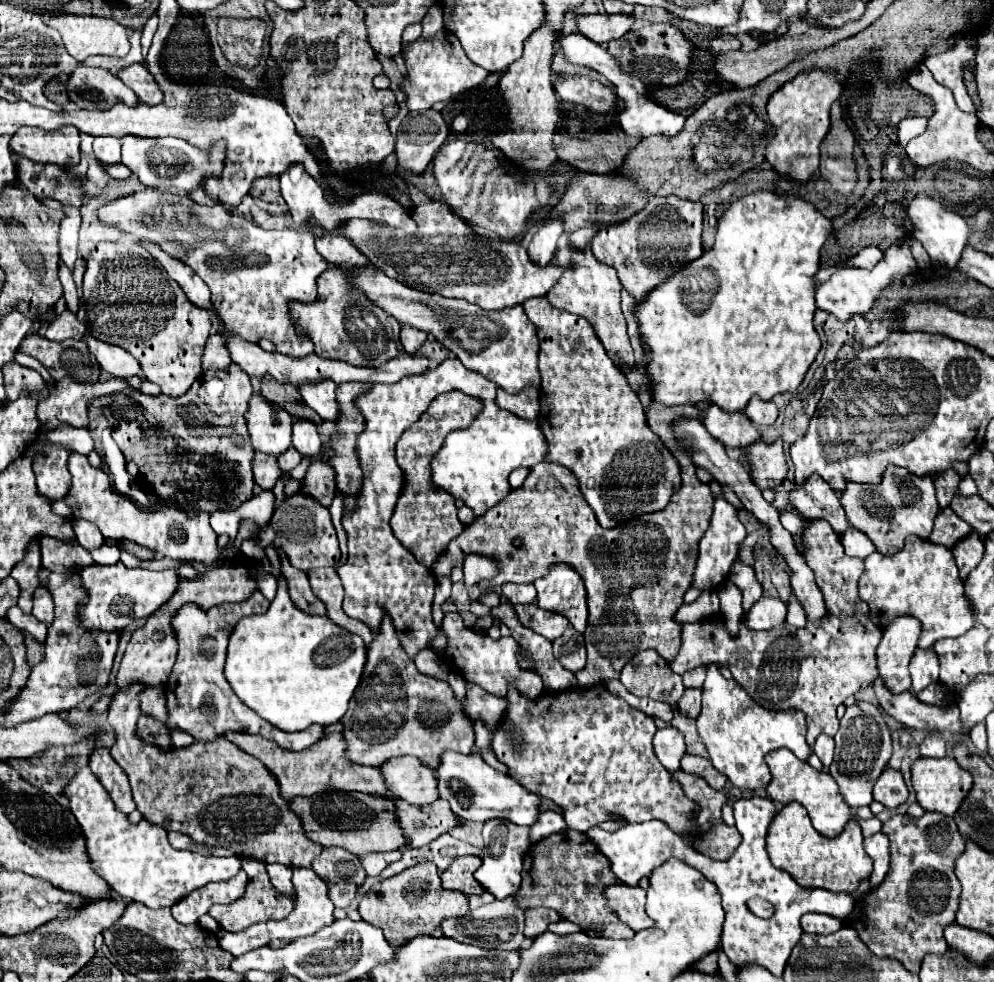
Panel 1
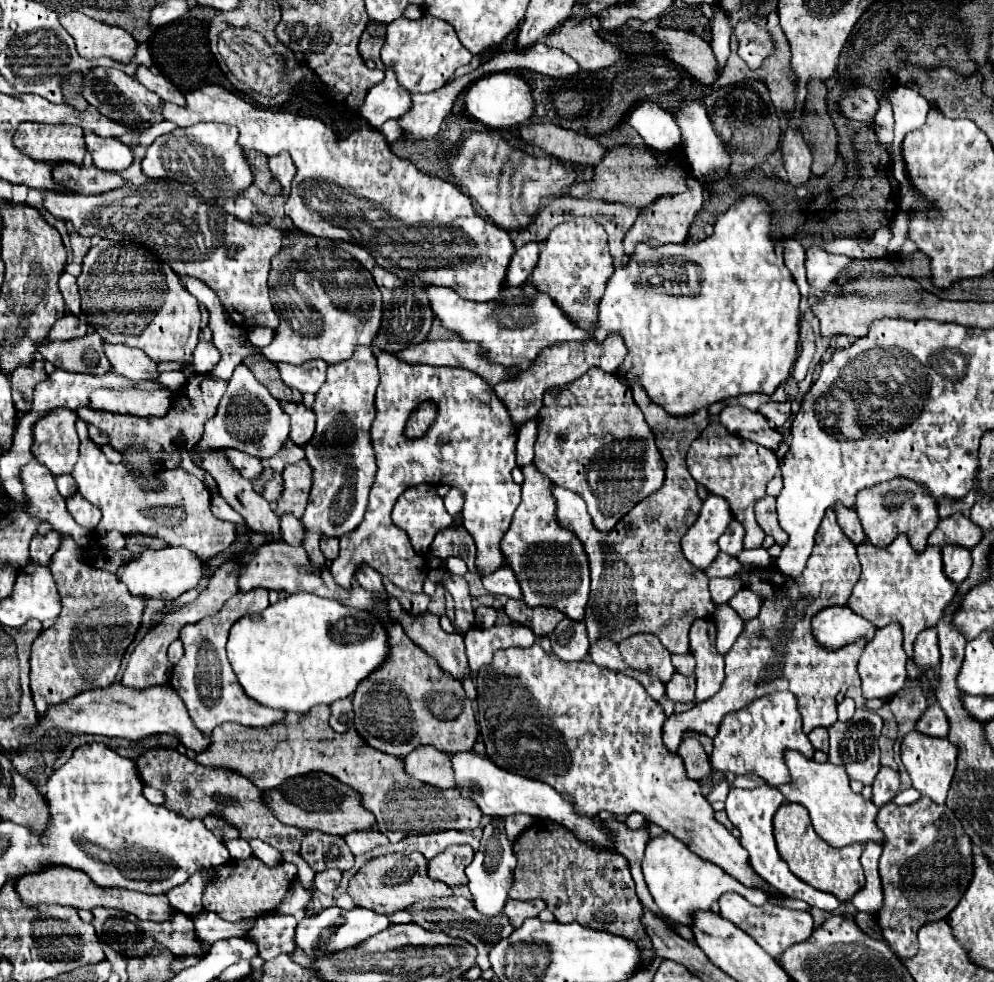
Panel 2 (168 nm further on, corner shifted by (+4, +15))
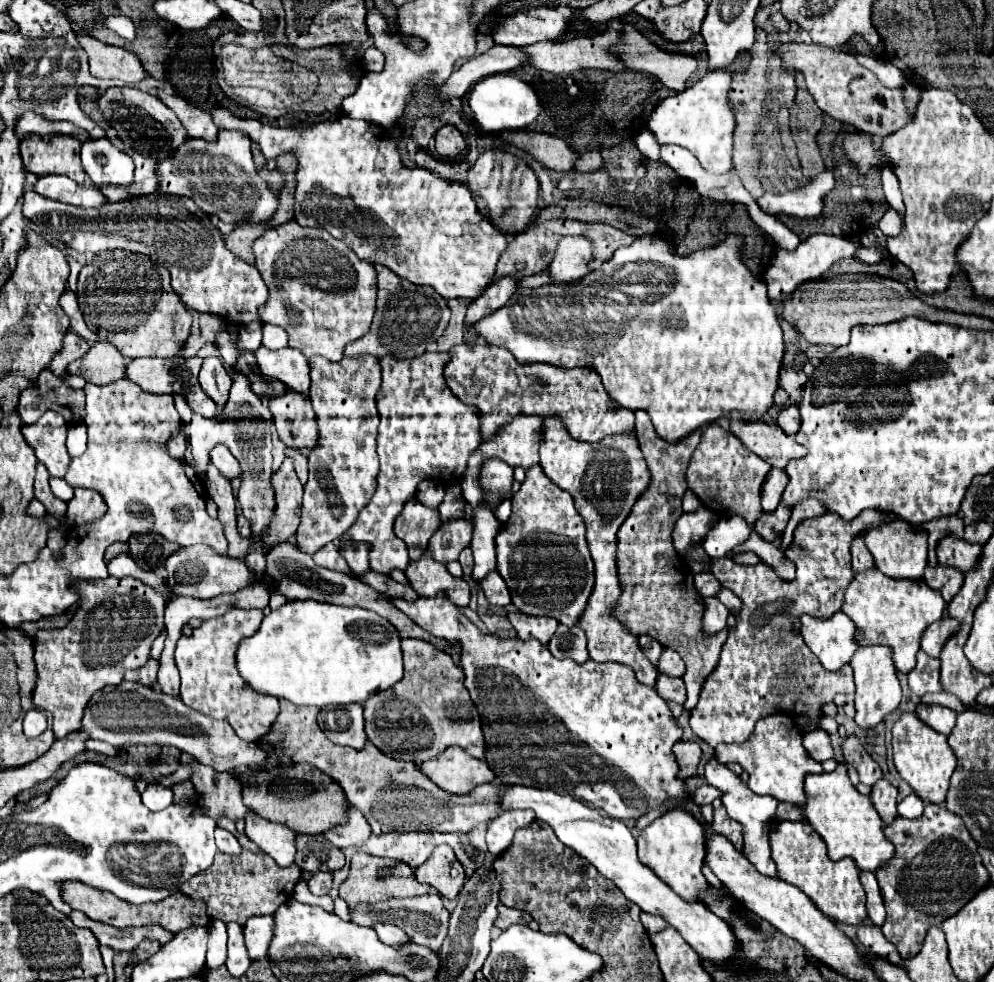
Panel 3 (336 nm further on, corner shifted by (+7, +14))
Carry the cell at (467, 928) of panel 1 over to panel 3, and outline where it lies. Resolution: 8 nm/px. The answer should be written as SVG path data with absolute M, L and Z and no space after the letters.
M428 892L424 896L414 896L414 898L390 898L378 904L360 904L350 908L350 920L360 926L374 928L376 922L392 922L400 926L416 944L430 948L432 952L438 952L442 946L442 940L446 938L448 932L448 910L442 906L442 898L438 892Z

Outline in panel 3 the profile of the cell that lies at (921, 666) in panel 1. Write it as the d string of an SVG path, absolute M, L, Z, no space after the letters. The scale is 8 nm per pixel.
M944 616L940 622L934 622L932 626L928 626L922 636L922 650L926 654L938 658L940 650L944 648L944 642L948 642L948 638L952 634L956 634L956 626L960 626L960 622L952 622L952 618L948 618L948 616Z

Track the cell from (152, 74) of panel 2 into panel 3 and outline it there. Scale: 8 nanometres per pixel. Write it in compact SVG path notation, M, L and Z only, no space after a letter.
M164 90L156 92L158 98L176 112L176 116L182 120L184 128L188 130L188 134L192 138L202 138L206 142L216 142L216 134L220 132L220 128L214 124L210 112L198 108L196 104L186 102L184 98L176 96L176 94L166 94Z

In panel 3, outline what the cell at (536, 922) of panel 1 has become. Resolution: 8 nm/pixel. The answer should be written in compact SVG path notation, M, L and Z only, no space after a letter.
M500 904L498 918L496 918L496 928L506 930L506 928L512 926L512 924L528 924L530 920L532 920L530 914L520 912L520 910L512 910L512 908L506 908L504 904Z

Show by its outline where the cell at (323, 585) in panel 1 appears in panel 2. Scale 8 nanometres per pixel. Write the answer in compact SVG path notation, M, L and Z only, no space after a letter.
M371 347L355 349L353 357L327 369L327 381L323 389L315 395L313 413L317 415L317 429L313 439L305 445L305 457L315 469L313 489L309 495L309 505L303 515L303 525L307 529L305 551L311 557L311 565L323 573L327 569L327 559L319 549L321 535L343 535L345 523L361 523L368 505L368 496L375 479L375 455L369 439L369 427L375 419L375 389L379 385L377 357Z

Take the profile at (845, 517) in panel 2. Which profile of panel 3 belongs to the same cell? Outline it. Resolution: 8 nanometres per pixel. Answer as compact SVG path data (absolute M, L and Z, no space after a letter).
M856 538L852 542L852 572L858 574L858 572L864 572L864 570L870 570L872 566L874 566L872 554L868 552L864 540Z

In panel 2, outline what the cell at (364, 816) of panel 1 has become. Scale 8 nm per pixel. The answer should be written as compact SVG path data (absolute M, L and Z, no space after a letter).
M309 773L309 775L293 777L289 781L285 781L283 785L267 791L263 795L263 799L281 823L293 825L293 827L299 827L305 831L317 829L327 835L345 837L347 833L371 829L375 825L375 815L369 813L367 809L363 809L359 793L327 773Z

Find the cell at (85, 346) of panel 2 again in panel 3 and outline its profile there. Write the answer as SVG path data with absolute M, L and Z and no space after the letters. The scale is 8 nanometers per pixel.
M96 342L88 354L76 362L72 374L84 376L92 384L110 384L124 378L126 358L110 342Z

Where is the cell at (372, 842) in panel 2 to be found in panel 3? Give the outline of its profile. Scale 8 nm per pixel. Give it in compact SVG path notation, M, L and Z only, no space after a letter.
M354 806L348 808L348 818L344 824L336 824L332 828L328 828L326 832L322 832L326 840L330 840L334 846L338 846L340 850L348 848L348 846L358 846L362 842L368 840L368 836L372 834L366 818L360 814L360 810L356 810Z

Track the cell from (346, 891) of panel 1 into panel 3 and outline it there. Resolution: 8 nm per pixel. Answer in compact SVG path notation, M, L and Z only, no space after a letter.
M330 872L314 874L314 876L308 880L308 888L310 888L310 892L316 894L316 896L328 894L328 892L330 892L330 886L332 886L332 874L330 874Z

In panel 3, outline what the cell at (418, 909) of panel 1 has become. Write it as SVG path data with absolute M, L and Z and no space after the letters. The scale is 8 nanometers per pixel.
M356 852L350 860L350 874L340 886L340 898L348 902L348 906L356 906L360 902L382 902L388 898L408 898L408 896L420 896L426 894L430 888L426 884L416 882L414 872L404 866L402 862L394 862L388 858L376 858L364 852Z

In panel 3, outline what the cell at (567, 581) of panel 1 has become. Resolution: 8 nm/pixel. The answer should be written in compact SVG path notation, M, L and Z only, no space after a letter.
M532 466L526 470L526 480L520 490L512 498L512 516L506 524L500 526L496 536L496 570L508 584L512 594L512 604L532 616L550 616L556 618L564 626L574 626L588 604L588 598L594 588L594 564L590 558L590 550L584 538L584 520L574 508L572 496L558 488L552 480L546 478L540 466Z

